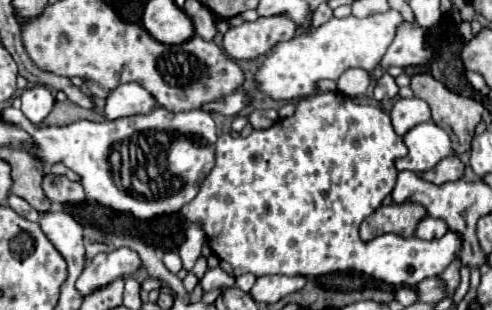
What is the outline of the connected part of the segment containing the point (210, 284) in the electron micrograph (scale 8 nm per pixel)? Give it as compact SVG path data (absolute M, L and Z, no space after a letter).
M216 266L216 268L208 268L200 282L202 282L204 292L210 292L210 290L216 290L216 288L228 288L230 284L236 282L236 278L230 276L228 272L224 272L220 266Z

